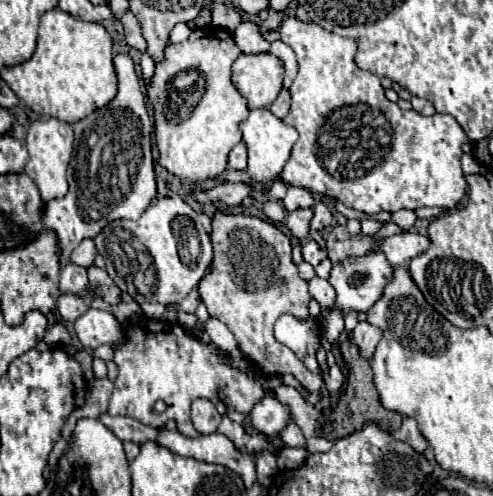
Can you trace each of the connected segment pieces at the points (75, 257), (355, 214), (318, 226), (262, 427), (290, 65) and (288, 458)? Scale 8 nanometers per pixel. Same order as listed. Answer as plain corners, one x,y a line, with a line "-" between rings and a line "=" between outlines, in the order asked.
83,239
83,241
79,243
79,247
73,249
73,253
71,253
69,259
71,259
73,263
81,265
81,267
91,267
95,255
97,255
97,251
95,251
93,239
=
331,199
333,201
333,205
335,205
335,209
341,213
341,215
345,215
347,219
367,219
367,215
365,213
361,213
361,211
355,211
355,209
349,209
349,207
345,207
343,203
339,203
339,201
335,201
335,199
=
317,201
315,207
313,207
313,211
315,211
315,215
311,219
311,231
319,233
319,231
323,231
325,227
331,225
333,217
331,217
331,211
327,209
327,205
323,201
=
267,395
265,399
261,399
261,403
253,407
249,417
255,429
273,437
273,435
279,435
289,423
289,409
283,407
275,397
=
273,41
273,43
271,43
271,51
273,51
273,55
277,55
277,57
283,61
283,65
285,65
285,81
283,81
283,87
289,89
291,83
293,83
293,79
295,79
295,75
297,75
297,59
295,59
295,53
293,53
293,49
291,49
287,43
283,43
283,41
=
281,447
277,451
277,465
281,471
289,471
293,467
299,467
305,461
305,449
291,449
291,447

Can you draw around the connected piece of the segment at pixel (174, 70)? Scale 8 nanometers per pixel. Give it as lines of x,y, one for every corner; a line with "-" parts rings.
221,27
193,29
187,41
169,45
165,49
165,61
155,65
153,85
147,87
149,103
155,115
155,141
159,147
159,163
169,173
191,181
207,181
217,177
227,167
229,151
241,141
239,123
249,115
247,99
237,91
231,81
231,65
239,57
239,47
233,35

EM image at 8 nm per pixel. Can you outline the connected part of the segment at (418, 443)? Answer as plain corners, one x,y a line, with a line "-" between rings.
405,417
403,419
403,423
401,423
401,427
393,433
393,437
395,439
399,439
399,441
405,441
405,443
409,443
415,451
425,451
427,449
427,439
423,437
423,433
419,431
419,427
417,427
417,421
415,419
411,419
411,417

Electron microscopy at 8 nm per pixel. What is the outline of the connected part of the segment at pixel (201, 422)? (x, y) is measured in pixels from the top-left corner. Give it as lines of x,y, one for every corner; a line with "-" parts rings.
195,399
191,403
191,421
201,435
209,435
217,431
221,423
221,413
209,399

